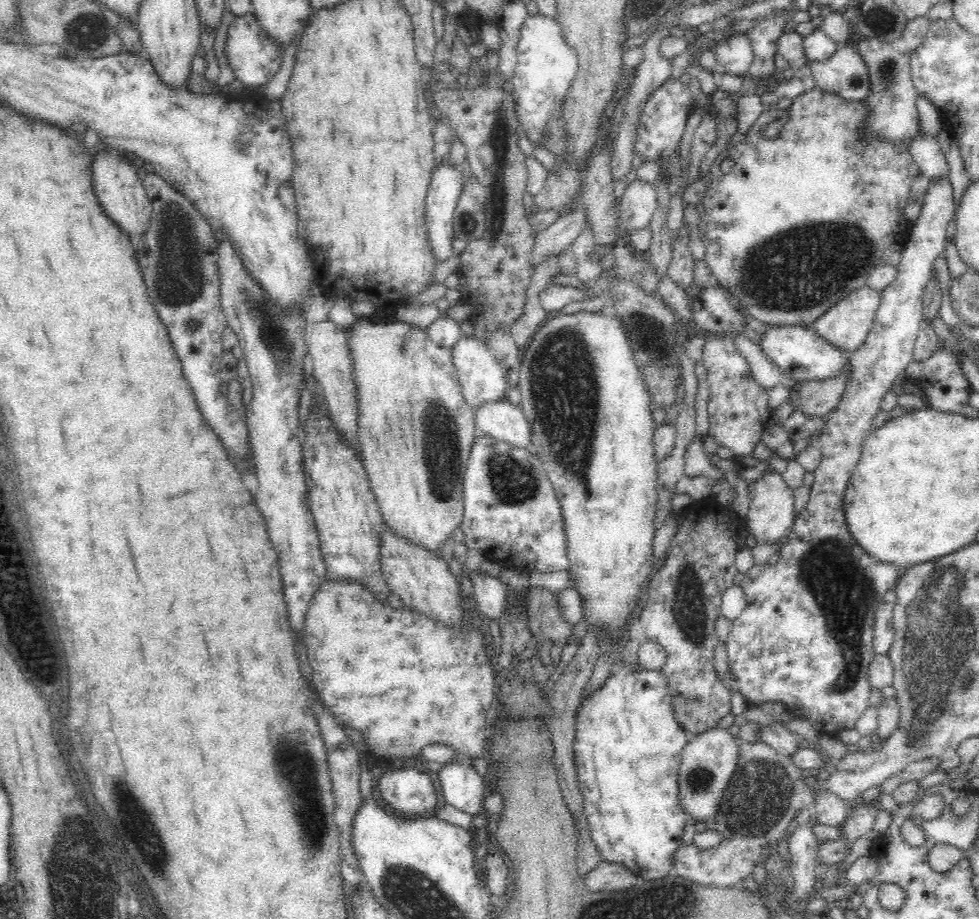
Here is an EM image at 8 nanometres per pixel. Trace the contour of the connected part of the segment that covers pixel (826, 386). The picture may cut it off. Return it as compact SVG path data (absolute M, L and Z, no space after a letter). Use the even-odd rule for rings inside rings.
M850 367L825 380L801 381L797 406L806 416L825 416L833 411L845 393Z

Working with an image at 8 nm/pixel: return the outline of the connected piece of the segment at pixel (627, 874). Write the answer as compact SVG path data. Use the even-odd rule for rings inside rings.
M602 863L586 872L583 877L592 892L615 892L639 886L644 880L620 863Z

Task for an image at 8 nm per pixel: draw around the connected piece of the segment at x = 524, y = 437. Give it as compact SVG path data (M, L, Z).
M502 398L486 401L474 411L479 434L506 441L512 447L530 447L530 424L520 405L512 405L507 398Z

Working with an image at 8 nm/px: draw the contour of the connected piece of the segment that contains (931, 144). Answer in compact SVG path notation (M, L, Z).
M921 128L918 135L910 140L909 150L921 174L929 179L940 178L948 174L948 163L944 159L936 136L926 134Z

